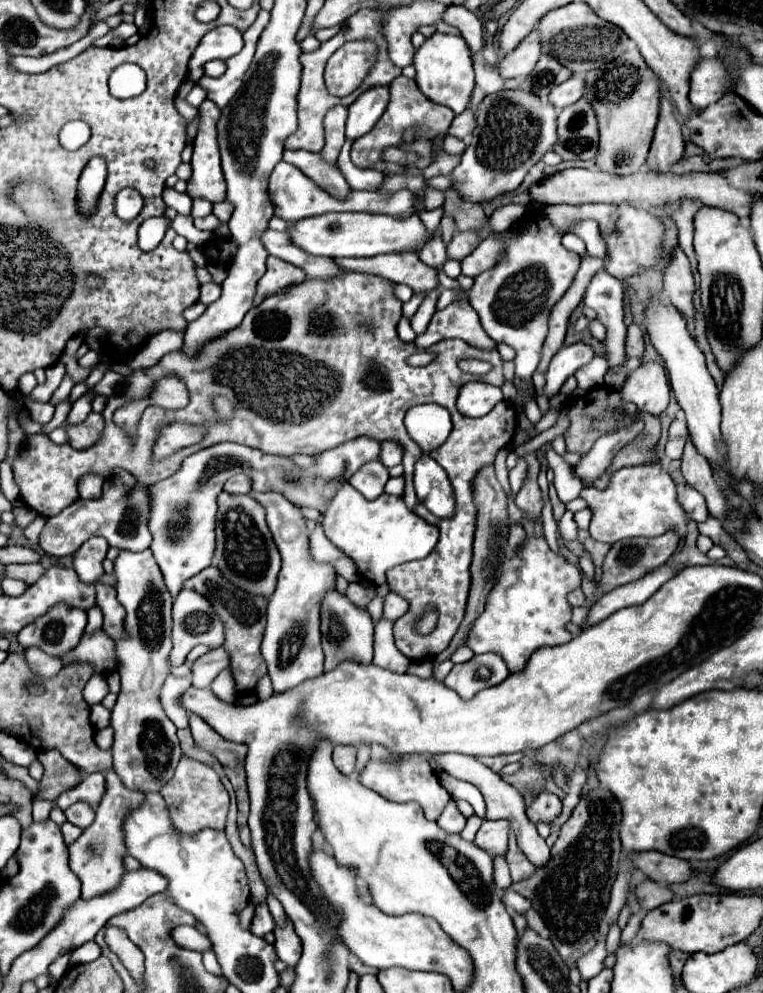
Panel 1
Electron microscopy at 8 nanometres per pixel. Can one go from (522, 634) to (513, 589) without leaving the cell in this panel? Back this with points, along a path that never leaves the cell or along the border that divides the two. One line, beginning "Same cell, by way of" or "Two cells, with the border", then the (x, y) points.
Same cell, by way of (519, 612)

